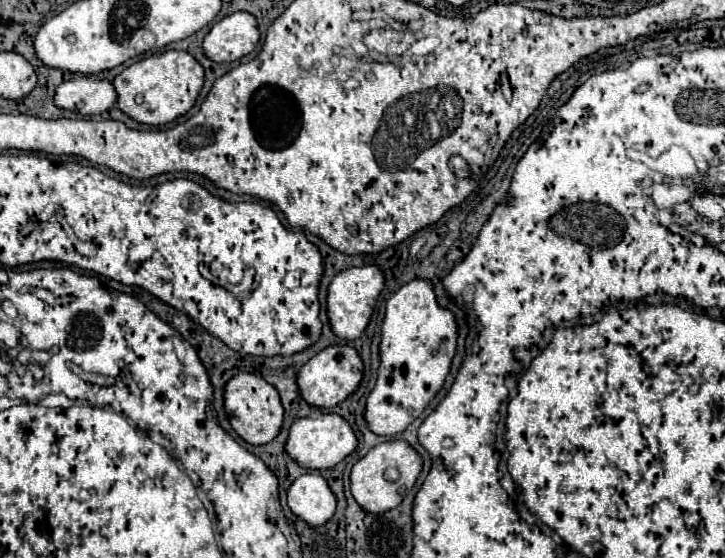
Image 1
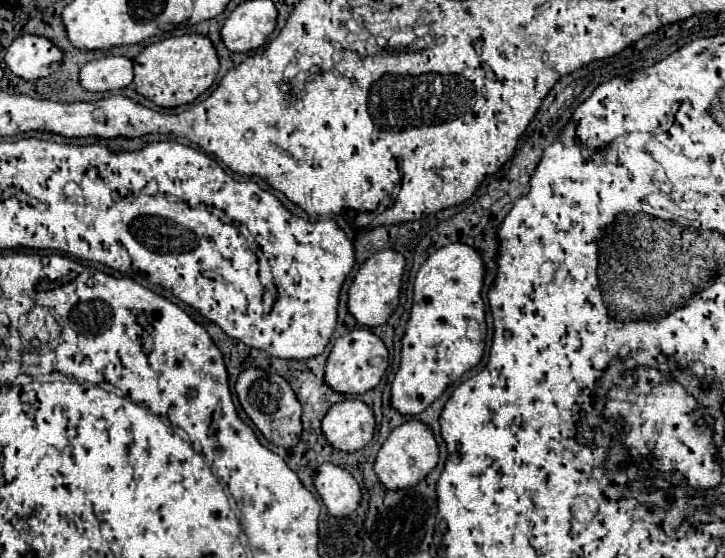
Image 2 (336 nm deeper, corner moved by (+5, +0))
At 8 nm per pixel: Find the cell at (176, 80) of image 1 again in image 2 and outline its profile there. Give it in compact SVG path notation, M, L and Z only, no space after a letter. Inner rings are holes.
M181 35L157 41L144 49L139 57L135 57L133 65L135 65L135 79L133 79L135 91L163 109L179 107L197 99L213 85L219 71L215 47L203 35Z

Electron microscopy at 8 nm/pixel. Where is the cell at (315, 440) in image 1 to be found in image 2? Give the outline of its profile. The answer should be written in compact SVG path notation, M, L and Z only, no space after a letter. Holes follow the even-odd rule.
M359 399L333 405L321 421L321 431L333 449L351 453L363 449L375 429L373 411Z

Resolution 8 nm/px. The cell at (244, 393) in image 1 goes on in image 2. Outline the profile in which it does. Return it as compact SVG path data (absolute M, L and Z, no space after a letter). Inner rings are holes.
M245 369L235 381L235 393L247 417L253 421L253 425L263 433L263 437L269 443L277 447L293 447L299 441L301 405L283 377L267 373L263 369Z

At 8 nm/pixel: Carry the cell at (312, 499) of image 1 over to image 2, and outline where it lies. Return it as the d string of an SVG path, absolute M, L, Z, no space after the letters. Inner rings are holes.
M333 463L319 465L313 485L333 517L345 517L359 507L361 487L343 467Z

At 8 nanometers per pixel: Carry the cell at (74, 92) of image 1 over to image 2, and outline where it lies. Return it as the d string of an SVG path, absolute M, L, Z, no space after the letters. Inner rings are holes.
M105 57L99 61L89 61L81 73L79 83L85 91L105 93L131 85L133 81L133 61L127 57Z

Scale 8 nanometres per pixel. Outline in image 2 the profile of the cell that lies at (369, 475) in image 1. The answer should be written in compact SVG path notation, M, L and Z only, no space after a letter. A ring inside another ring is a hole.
M407 421L391 431L387 441L381 445L375 457L375 475L389 491L399 491L407 487L415 487L439 461L439 449L431 429L421 421Z

